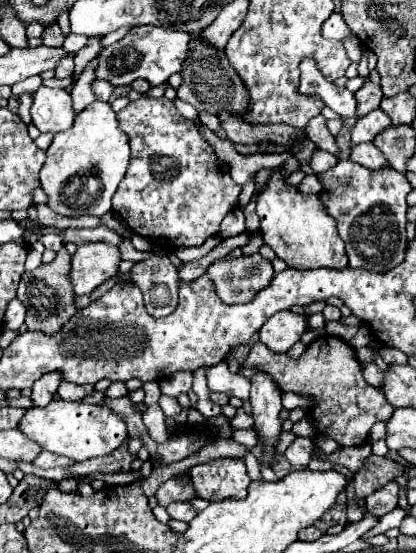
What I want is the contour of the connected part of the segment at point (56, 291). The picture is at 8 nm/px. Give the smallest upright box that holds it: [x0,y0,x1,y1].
[18,248,76,334]

